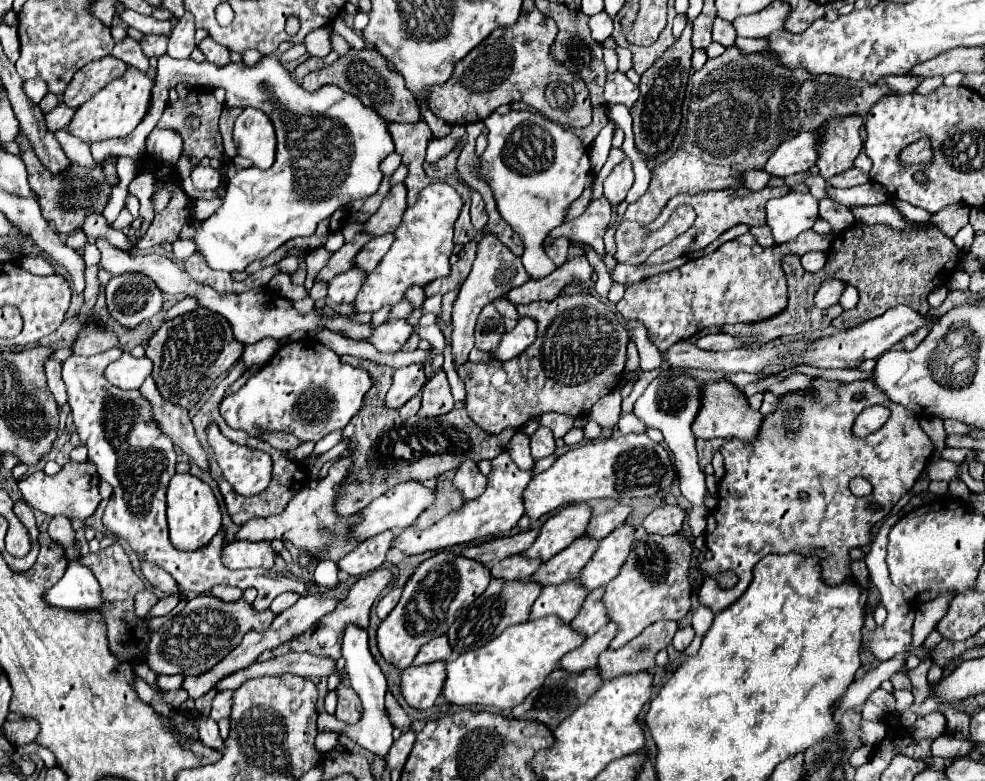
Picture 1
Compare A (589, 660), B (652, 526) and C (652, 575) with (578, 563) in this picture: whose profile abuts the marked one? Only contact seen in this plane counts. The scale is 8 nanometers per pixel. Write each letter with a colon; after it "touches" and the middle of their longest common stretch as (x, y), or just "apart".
A: apart
B: apart
C: apart

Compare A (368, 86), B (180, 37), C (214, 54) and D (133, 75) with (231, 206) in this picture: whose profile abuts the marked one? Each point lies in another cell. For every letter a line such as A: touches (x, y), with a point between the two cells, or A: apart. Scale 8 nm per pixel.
A: touches (348, 93)
B: touches (177, 57)
C: touches (218, 65)
D: touches (139, 123)

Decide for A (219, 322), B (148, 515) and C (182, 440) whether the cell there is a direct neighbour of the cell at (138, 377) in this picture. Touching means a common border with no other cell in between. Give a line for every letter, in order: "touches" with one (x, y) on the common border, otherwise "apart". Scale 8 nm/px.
A: touches (152, 363)
B: touches (113, 383)
C: touches (144, 381)

